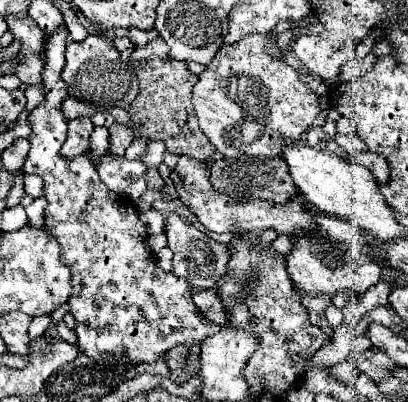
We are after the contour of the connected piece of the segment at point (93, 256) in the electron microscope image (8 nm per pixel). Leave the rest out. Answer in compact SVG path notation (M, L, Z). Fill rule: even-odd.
M64 26L56 28L52 34L44 38L44 50L38 54L44 62L42 70L42 86L46 102L34 108L28 114L28 122L32 126L30 138L30 152L24 164L24 172L38 174L44 180L44 198L48 202L44 210L44 232L50 232L62 248L62 258L72 268L72 294L68 300L70 314L76 320L74 332L78 336L78 348L82 354L100 360L106 356L116 358L124 366L138 366L138 364L154 364L158 358L176 346L186 344L194 346L202 342L206 336L212 336L220 330L218 324L210 324L210 320L202 320L198 316L198 308L194 308L192 296L194 288L186 284L186 280L176 278L172 272L164 272L156 266L152 252L146 246L146 228L140 222L138 210L130 200L120 198L116 192L110 192L106 184L100 180L98 170L85 154L74 160L62 160L60 146L66 138L66 118L60 112L62 100L68 96L66 84L60 80L60 72L64 68L64 50L68 42L68 32Z

